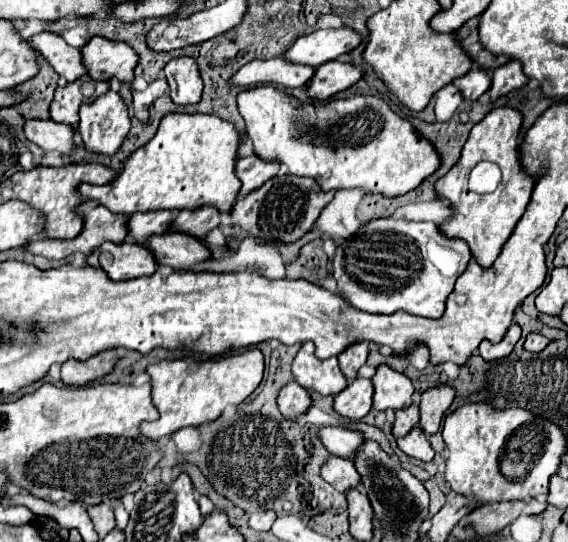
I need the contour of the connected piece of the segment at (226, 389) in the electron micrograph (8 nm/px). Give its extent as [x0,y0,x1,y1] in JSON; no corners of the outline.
[140,349,264,441]

